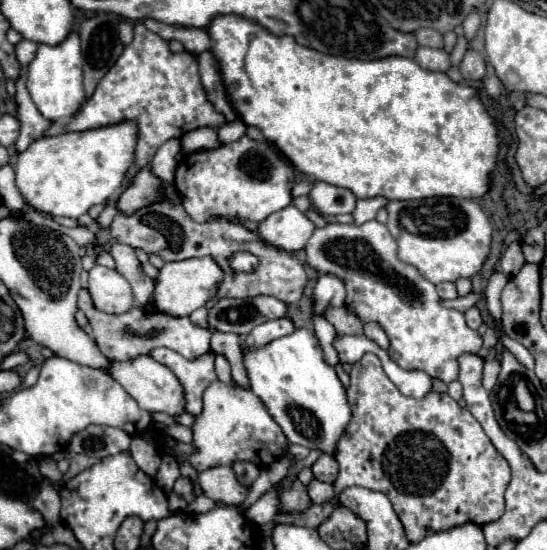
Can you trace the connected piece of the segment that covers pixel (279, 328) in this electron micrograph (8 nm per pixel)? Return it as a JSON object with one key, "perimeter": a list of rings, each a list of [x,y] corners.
{"perimeter":[[[284,317],[284,319],[270,319],[270,321],[264,321],[258,327],[254,327],[248,333],[248,337],[244,339],[244,345],[246,347],[262,347],[262,345],[270,343],[272,339],[284,337],[284,335],[288,335],[292,331],[294,331],[294,323],[288,317]]]}

